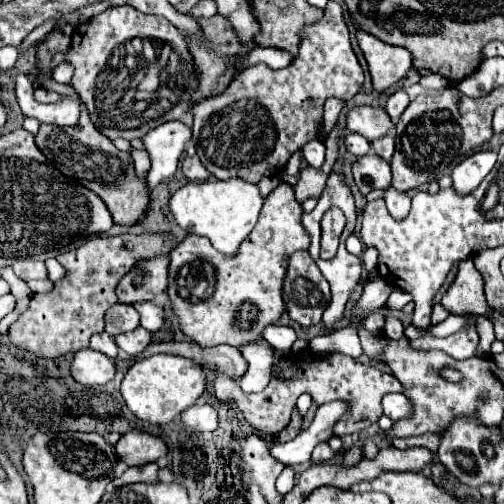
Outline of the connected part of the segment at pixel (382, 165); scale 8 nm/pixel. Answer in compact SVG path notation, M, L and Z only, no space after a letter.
M367 153L353 163L353 179L363 195L373 189L387 189L391 185L391 167L375 153Z

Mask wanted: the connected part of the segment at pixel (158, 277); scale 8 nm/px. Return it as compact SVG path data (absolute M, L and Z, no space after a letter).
M153 257L149 261L139 261L123 281L117 285L117 297L121 303L151 301L157 293L167 289L167 257Z

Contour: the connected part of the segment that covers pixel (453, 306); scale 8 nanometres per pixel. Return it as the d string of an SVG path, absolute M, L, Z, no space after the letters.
M471 259L461 261L459 273L449 287L449 291L443 295L441 305L453 313L453 315L487 315L489 307L483 295L483 277L481 273L473 267Z

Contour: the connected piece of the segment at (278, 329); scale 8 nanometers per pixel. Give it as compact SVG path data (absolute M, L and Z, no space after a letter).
M269 325L269 329L265 329L265 341L275 349L289 349L295 339L297 339L297 331L293 327Z

